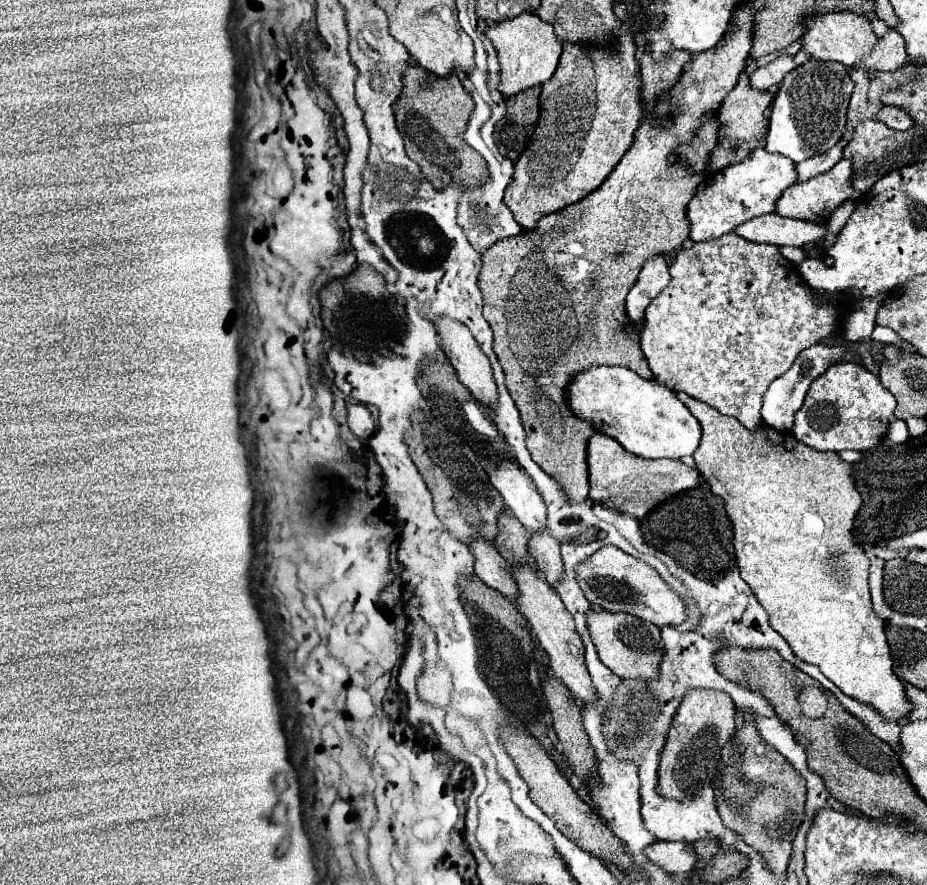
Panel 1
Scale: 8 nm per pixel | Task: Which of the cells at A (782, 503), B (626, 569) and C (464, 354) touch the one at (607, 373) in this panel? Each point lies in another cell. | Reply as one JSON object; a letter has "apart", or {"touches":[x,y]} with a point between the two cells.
{"A":{"touches":[694,417]},"B":"apart","C":"apart"}

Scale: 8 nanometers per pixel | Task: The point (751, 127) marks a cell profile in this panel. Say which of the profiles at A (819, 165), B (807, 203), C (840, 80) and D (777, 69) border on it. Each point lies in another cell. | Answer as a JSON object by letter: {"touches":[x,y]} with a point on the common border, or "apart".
{"A":"apart","B":"apart","C":{"touches":[767,121]},"D":{"touches":[754,88]}}

